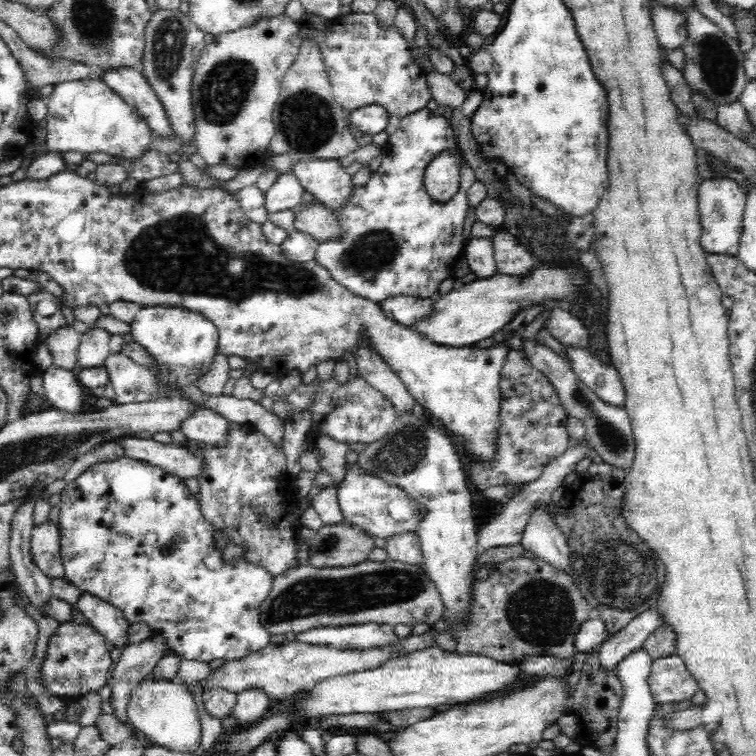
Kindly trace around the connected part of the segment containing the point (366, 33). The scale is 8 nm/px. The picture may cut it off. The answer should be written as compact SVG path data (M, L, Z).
M351 12L336 17L325 31L312 27L312 24L301 23L299 37L302 40L308 35L320 43L333 97L346 112L369 104L380 104L390 115L402 118L426 107L431 99L426 86L428 72L412 62L406 40L394 26L386 30L380 25L373 13Z

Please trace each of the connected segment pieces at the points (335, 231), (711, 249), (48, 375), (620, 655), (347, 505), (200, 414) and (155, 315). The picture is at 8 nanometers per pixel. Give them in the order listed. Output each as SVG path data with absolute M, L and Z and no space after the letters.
M318 201L302 205L295 212L293 227L320 242L344 238L336 213Z
M728 177L704 179L698 190L699 223L701 224L700 244L703 251L710 254L737 254L743 227L746 193L735 180Z
M52 365L41 374L44 397L51 408L64 413L82 412L82 385L77 379L77 372Z
M657 604L635 616L621 631L612 638L607 638L598 651L598 662L605 670L612 670L614 666L634 651L643 648L642 643L647 636L663 624L663 616L657 609Z
M353 464L347 467L343 479L337 484L335 498L340 505L343 520L354 528L365 530L373 538L392 538L404 532L416 533L418 515L416 505L397 485L392 485L380 474L369 472L361 465Z
M212 410L197 411L197 414L185 420L179 428L187 440L206 445L206 447L221 447L227 440L230 422Z
M143 307L131 321L132 337L153 360L150 367L155 380L165 386L163 398L182 396L182 392L210 370L216 346L218 329L204 315L178 307Z

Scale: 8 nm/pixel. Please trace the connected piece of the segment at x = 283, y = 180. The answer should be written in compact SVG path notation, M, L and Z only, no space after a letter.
M292 173L279 175L271 187L264 193L268 214L293 209L302 202L303 186Z

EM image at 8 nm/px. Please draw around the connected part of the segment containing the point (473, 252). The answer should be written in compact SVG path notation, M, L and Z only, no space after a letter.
M471 237L469 243L464 246L464 254L470 271L476 275L478 280L490 278L496 273L491 237Z

